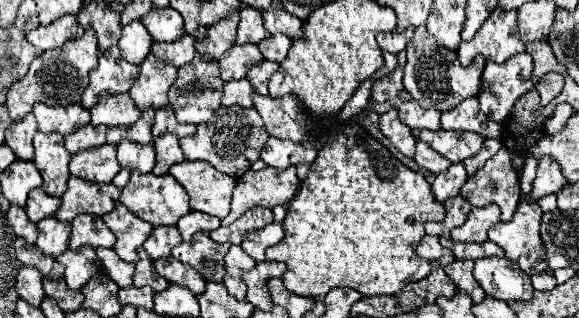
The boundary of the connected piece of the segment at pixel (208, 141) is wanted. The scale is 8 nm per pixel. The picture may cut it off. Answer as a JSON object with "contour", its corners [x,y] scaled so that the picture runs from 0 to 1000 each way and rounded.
{"contour":[[[402,330],[402,336],[375,343],[361,387],[340,393],[340,418],[333,431],[313,437],[309,456],[320,481],[320,500],[358,506],[358,513],[371,519],[375,538],[413,563],[447,500],[447,481],[461,437],[465,437],[465,418],[458,412],[458,393],[454,393],[447,355],[437,336],[423,343],[413,330]]]}

